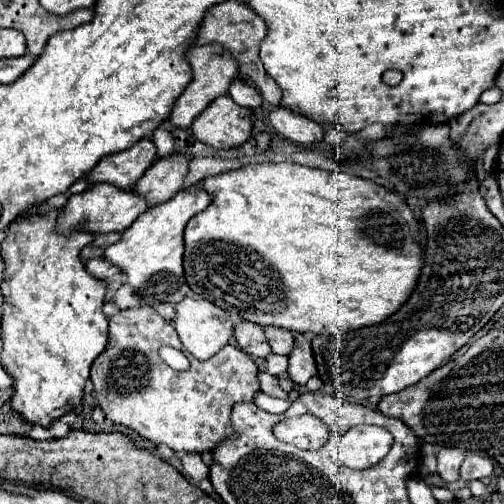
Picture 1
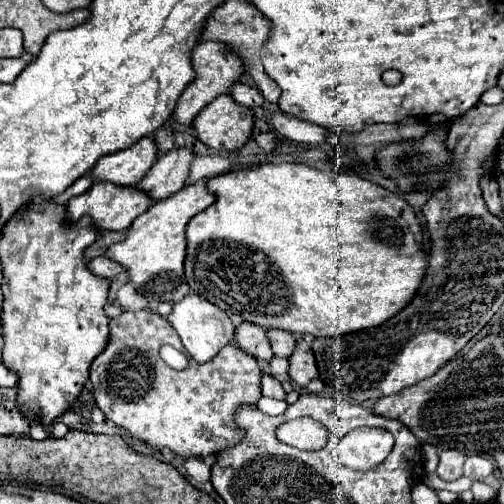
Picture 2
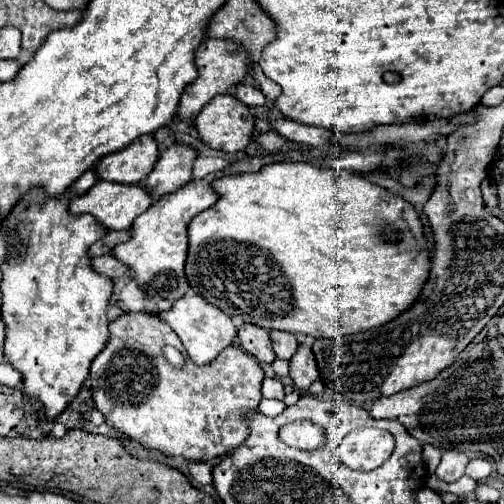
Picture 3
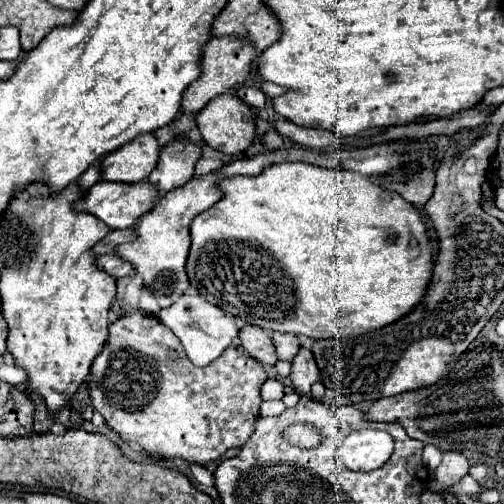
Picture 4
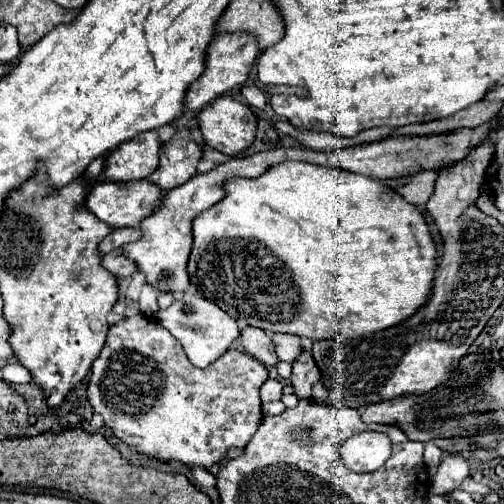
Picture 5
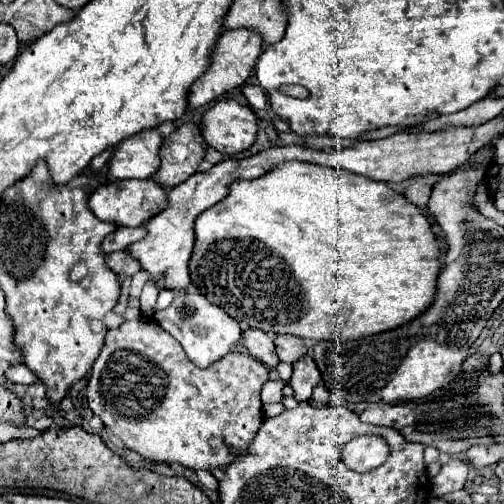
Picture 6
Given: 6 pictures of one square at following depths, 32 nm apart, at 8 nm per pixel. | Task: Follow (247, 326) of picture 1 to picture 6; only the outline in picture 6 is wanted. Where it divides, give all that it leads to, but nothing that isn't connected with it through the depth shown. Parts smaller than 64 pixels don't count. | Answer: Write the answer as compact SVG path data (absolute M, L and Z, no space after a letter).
M246 328L242 332L242 346L262 364L266 364L268 368L276 368L276 364L280 362L274 350L274 340L270 334L258 330L258 328Z

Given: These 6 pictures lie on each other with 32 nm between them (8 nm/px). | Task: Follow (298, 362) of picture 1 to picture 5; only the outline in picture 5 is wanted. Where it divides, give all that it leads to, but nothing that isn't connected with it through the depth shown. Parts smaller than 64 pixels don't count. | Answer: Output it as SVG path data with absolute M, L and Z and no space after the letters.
M304 350L292 364L290 382L294 386L294 394L298 398L310 398L310 390L318 380L320 380L320 370L318 370L312 354L308 350Z

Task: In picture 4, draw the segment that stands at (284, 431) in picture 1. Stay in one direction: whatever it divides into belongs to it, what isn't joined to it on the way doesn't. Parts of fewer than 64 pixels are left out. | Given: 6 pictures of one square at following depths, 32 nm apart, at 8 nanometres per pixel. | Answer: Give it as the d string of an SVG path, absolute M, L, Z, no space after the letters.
M294 424L288 428L288 438L290 438L290 444L294 446L300 446L300 448L316 448L320 444L320 432L318 428L312 424Z

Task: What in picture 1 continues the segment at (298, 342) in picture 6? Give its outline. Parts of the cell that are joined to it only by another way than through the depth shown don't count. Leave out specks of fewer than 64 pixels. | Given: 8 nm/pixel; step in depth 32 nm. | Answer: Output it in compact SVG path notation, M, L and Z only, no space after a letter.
M266 326L264 334L268 338L268 344L272 348L272 352L276 354L286 354L292 352L292 344L294 344L294 334L290 330L284 328L276 328L276 326Z

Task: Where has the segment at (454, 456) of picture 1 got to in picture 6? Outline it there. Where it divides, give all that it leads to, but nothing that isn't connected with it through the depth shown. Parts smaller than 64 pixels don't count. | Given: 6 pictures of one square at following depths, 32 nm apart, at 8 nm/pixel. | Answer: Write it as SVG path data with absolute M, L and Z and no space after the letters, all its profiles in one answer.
M450 458L446 464L442 464L440 472L432 478L432 494L444 496L448 492L460 490L468 478L470 466L464 460Z

